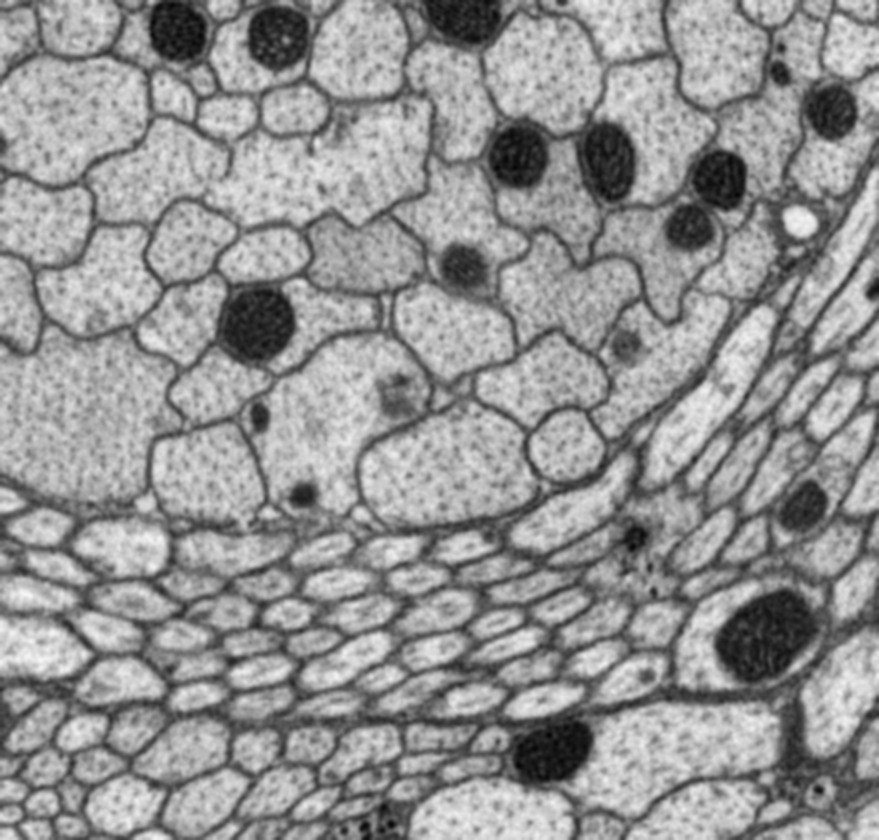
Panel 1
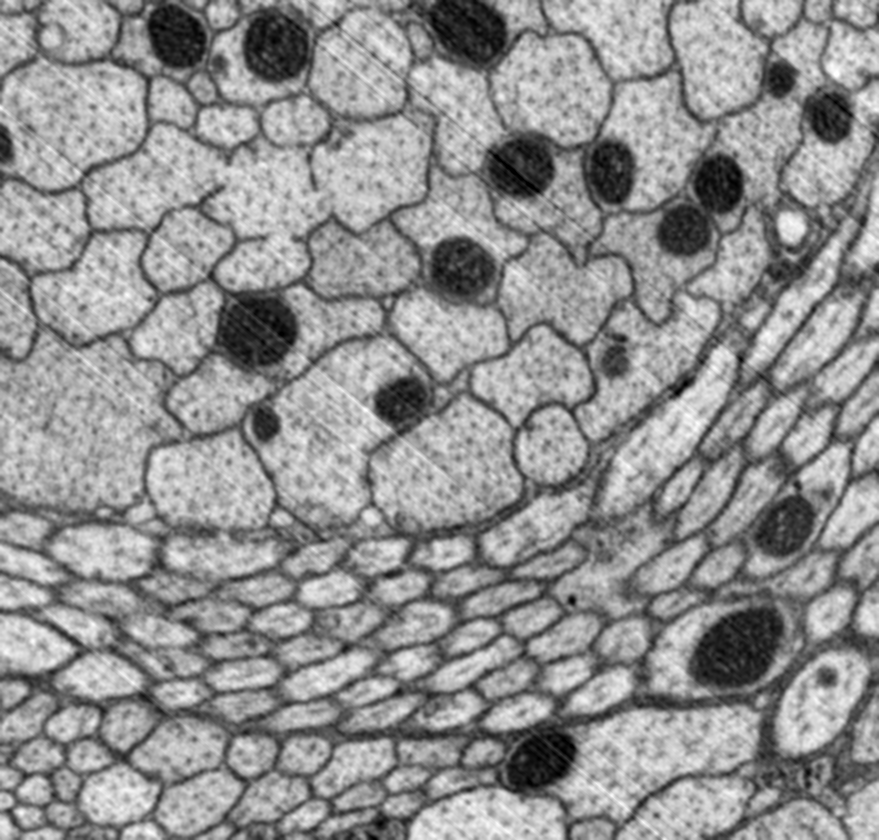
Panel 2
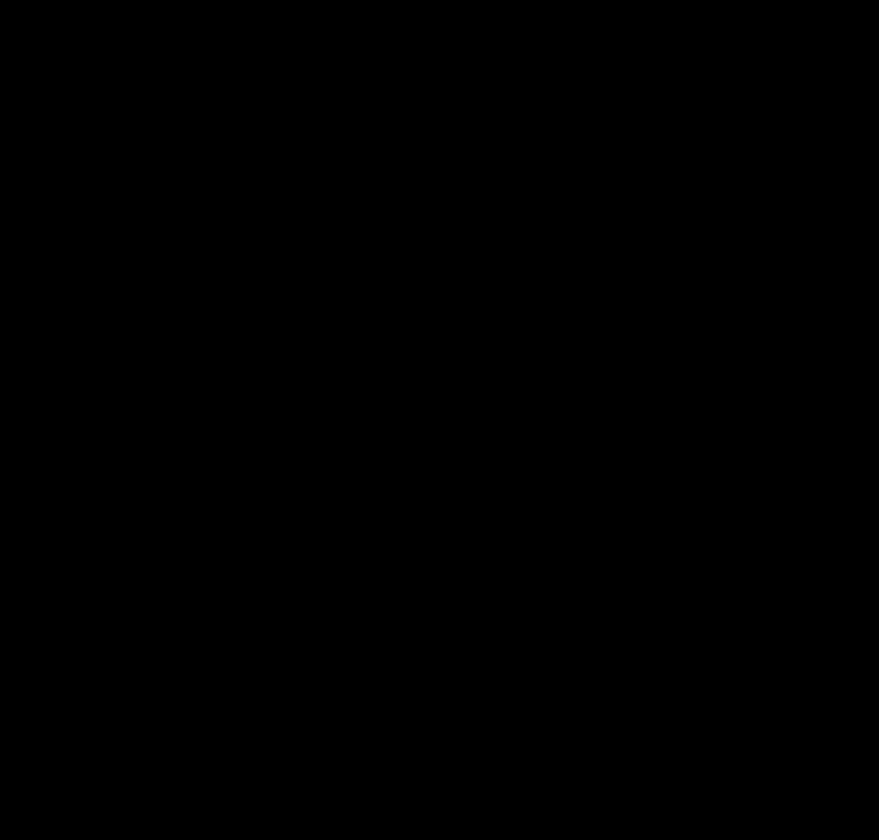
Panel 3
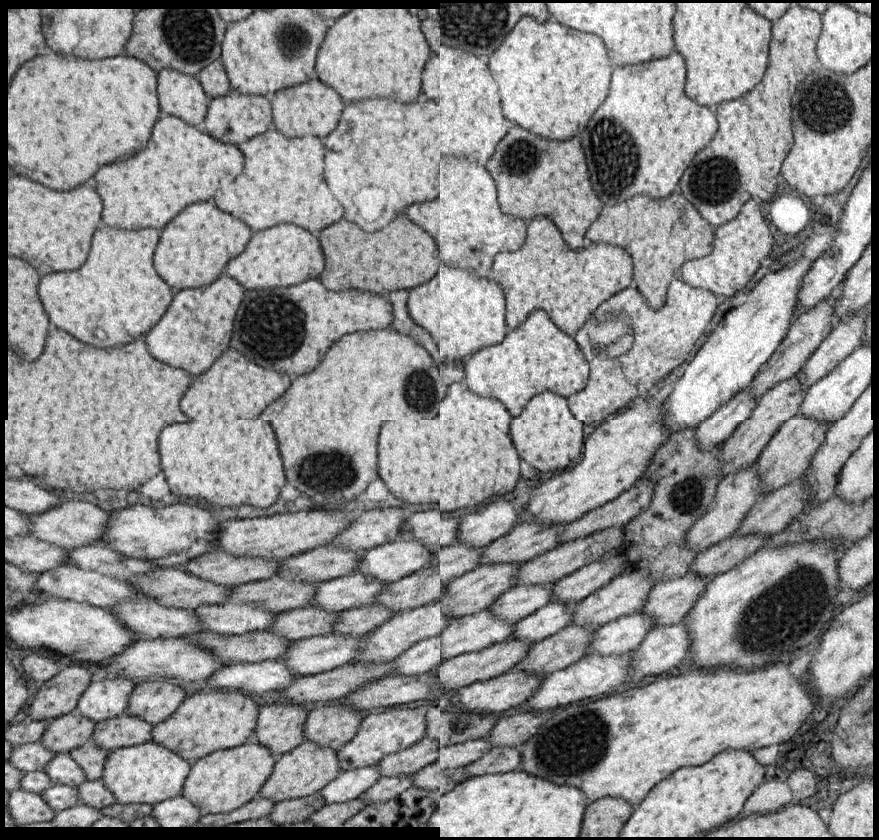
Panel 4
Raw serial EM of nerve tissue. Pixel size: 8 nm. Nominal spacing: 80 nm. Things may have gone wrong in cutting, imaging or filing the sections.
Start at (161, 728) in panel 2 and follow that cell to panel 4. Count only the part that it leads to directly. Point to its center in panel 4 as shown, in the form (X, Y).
(210, 721)

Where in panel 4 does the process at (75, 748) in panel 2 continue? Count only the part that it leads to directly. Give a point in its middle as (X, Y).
(126, 731)

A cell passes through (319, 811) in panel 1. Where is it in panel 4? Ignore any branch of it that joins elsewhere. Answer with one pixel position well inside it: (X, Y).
(348, 786)

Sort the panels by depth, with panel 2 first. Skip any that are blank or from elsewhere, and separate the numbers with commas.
2, 1, 4

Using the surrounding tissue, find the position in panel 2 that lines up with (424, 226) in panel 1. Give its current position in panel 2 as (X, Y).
(427, 227)

